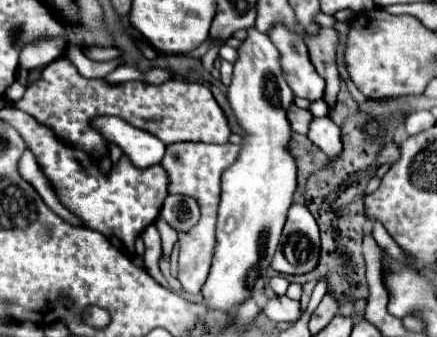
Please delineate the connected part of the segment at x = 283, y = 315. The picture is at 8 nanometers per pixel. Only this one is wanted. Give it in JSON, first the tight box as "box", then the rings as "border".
{"box":[261,295,301,321],"border":[[[275,295],[271,297],[261,311],[271,319],[271,321],[297,321],[301,315],[299,301],[289,299],[287,295]]]}

